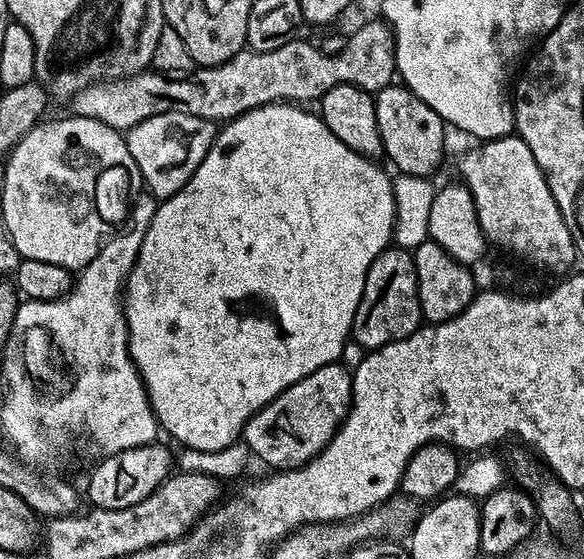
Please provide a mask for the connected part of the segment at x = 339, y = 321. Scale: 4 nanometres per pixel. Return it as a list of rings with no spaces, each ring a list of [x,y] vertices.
[[[293,102],[264,104],[228,121],[218,131],[217,137],[213,140],[211,150],[207,150],[207,154],[203,158],[203,162],[199,162],[195,174],[176,194],[168,196],[167,199],[158,203],[155,218],[151,218],[151,226],[147,226],[147,238],[143,238],[143,246],[139,246],[135,266],[125,280],[123,307],[125,321],[129,327],[129,353],[139,370],[141,381],[145,383],[145,389],[151,402],[151,410],[155,414],[160,431],[164,435],[166,432],[171,439],[178,440],[182,449],[190,448],[196,452],[210,452],[211,450],[223,450],[223,446],[238,443],[242,439],[245,424],[256,412],[263,410],[263,406],[267,406],[276,396],[283,394],[283,390],[295,386],[295,382],[307,378],[307,374],[315,374],[315,370],[319,370],[323,366],[338,363],[343,354],[343,346],[351,339],[355,310],[359,310],[359,302],[363,298],[363,286],[367,278],[367,270],[371,270],[371,262],[375,262],[375,258],[379,258],[379,254],[383,249],[390,247],[393,239],[393,227],[397,221],[397,211],[395,210],[395,194],[393,193],[393,182],[390,173],[385,173],[377,165],[377,162],[374,162],[370,157],[351,150],[351,146],[346,146],[344,142],[339,142],[339,138],[335,138],[335,134],[331,134],[331,130],[327,130],[327,126],[321,121],[320,115],[316,111],[308,112],[305,108],[308,107],[298,106]]]

